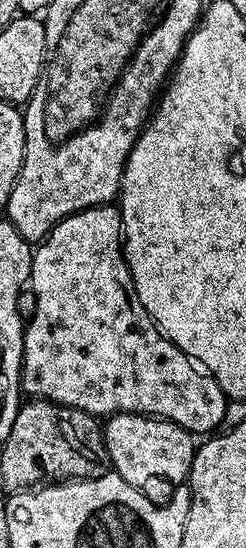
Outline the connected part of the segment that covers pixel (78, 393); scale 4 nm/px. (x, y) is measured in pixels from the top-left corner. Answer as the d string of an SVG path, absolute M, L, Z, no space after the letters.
M116 206L88 207L86 211L77 211L74 215L59 220L49 231L49 234L36 244L33 252L32 287L33 299L37 302L37 312L34 313L33 320L28 320L25 328L25 352L21 362L21 389L26 396L32 397L34 400L48 399L50 403L59 403L62 407L74 407L94 417L131 413L132 415L152 415L154 419L170 419L175 425L179 425L182 429L197 437L208 436L210 433L216 432L225 423L227 397L223 393L223 389L219 389L219 385L209 374L194 363L189 356L184 355L167 338L139 301L139 297L135 293L133 278L129 272L129 265L125 262L123 224L120 210Z

